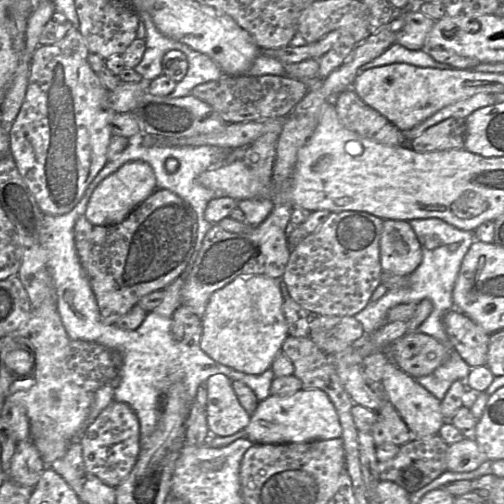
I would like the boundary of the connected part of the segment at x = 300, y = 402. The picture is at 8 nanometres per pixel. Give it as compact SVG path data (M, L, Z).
M302 389L287 395L270 395L259 402L245 431L246 438L254 444L304 443L342 436L336 409L327 394L319 389Z

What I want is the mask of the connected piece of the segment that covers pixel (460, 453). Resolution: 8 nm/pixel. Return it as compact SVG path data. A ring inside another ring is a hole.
M466 439L449 445L447 451L447 471L470 472L485 463L487 458L479 449L475 439Z

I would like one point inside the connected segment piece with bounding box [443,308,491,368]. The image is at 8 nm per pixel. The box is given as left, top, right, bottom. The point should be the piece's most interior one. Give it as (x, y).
(471, 342)

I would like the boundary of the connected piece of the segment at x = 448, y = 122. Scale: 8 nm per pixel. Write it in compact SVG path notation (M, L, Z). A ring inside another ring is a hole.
M450 117L426 129L409 146L425 153L465 147L466 119Z

